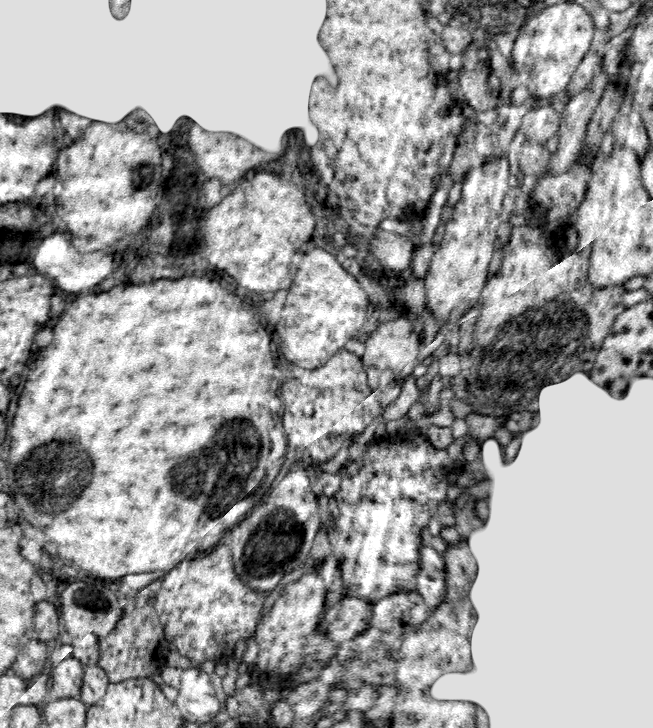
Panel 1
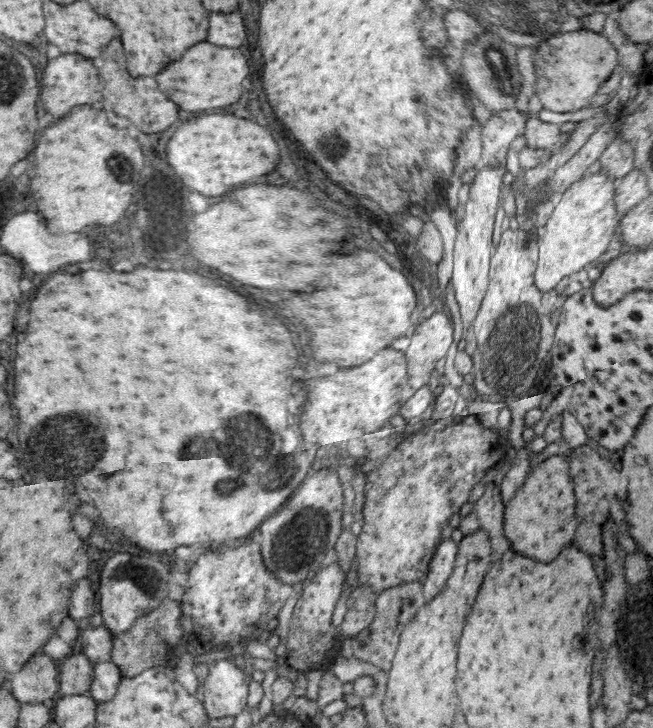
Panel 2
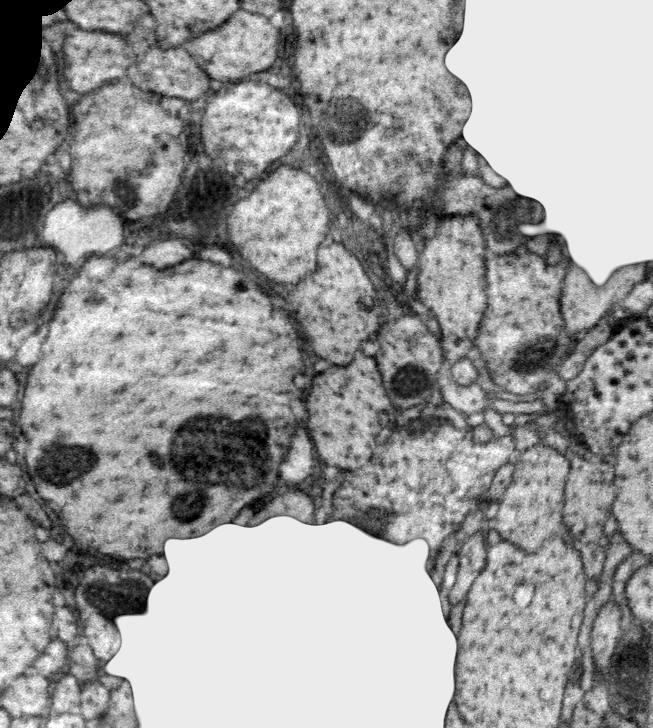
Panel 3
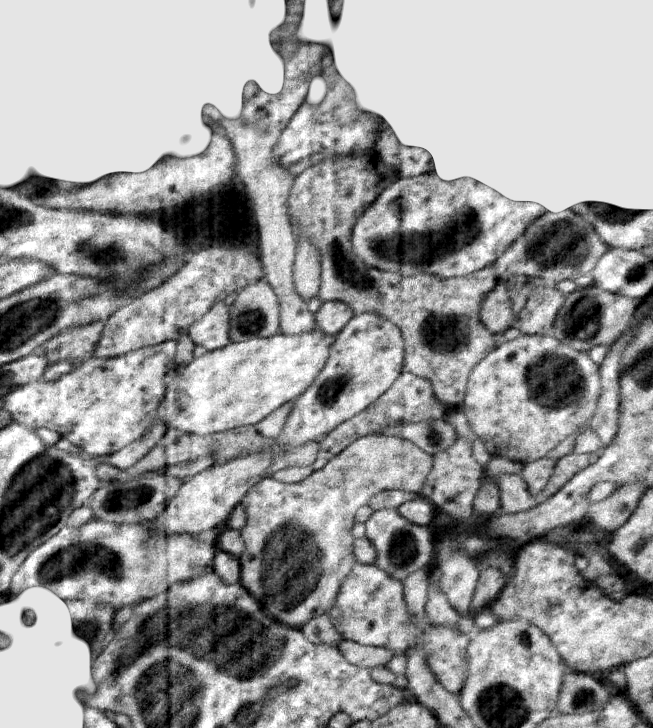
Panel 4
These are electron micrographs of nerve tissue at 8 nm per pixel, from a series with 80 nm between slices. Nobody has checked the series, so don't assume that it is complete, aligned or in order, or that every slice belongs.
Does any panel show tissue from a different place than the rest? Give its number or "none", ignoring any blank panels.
4

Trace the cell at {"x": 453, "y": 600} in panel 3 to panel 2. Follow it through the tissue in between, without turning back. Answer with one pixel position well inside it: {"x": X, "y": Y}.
{"x": 490, "y": 510}

